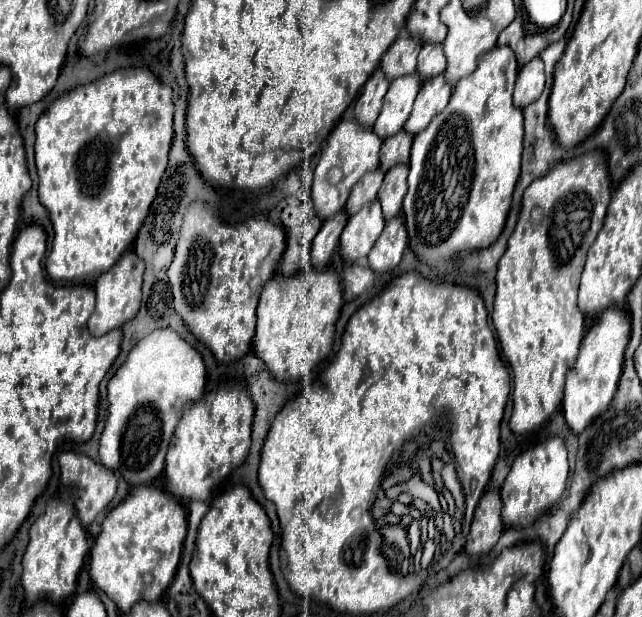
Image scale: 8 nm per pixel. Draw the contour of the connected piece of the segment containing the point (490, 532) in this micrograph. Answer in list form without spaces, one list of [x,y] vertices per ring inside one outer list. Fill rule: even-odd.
[[[485,492],[479,500],[479,506],[473,516],[471,532],[467,536],[465,554],[479,556],[489,554],[491,548],[497,544],[499,536],[503,534],[503,520],[501,520],[501,496],[499,492]]]

